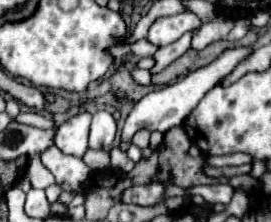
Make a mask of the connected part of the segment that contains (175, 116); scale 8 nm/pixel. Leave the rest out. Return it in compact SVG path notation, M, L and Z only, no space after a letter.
M231 48L231 50L225 50L225 54L221 54L221 58L217 58L217 62L211 62L209 66L203 66L201 70L195 70L191 74L187 74L185 78L181 78L179 82L175 84L167 84L159 90L153 90L149 92L147 96L143 96L135 106L133 110L129 112L127 120L125 120L125 126L123 126L123 140L131 140L133 134L141 128L147 128L147 130L159 130L159 132L167 132L169 128L173 126L181 126L185 122L185 118L189 116L189 112L199 104L199 100L217 84L221 82L227 74L231 74L231 70L237 66L237 62L241 62L243 58L247 58L251 54L251 48Z

